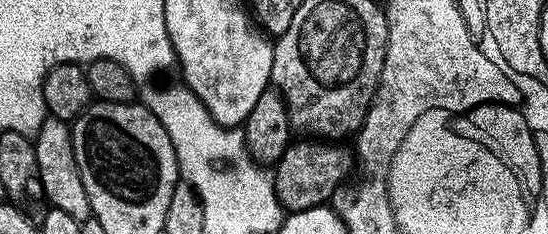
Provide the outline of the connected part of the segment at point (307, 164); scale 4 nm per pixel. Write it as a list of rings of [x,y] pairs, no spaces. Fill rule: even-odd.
[[[297,139],[294,140],[285,150],[283,151],[283,155],[277,162],[275,162],[275,168],[272,170],[273,175],[273,186],[275,187],[275,191],[277,192],[277,198],[279,199],[279,203],[281,204],[282,210],[288,211],[289,213],[298,213],[299,211],[303,211],[304,209],[310,209],[311,207],[315,207],[316,205],[324,205],[326,202],[330,200],[336,194],[337,190],[342,188],[346,184],[345,176],[349,173],[349,168],[352,165],[355,165],[354,158],[351,156],[349,158],[349,153],[345,149],[340,149],[340,144],[330,143],[325,139]]]

